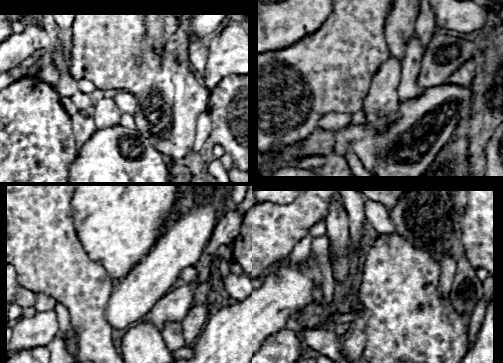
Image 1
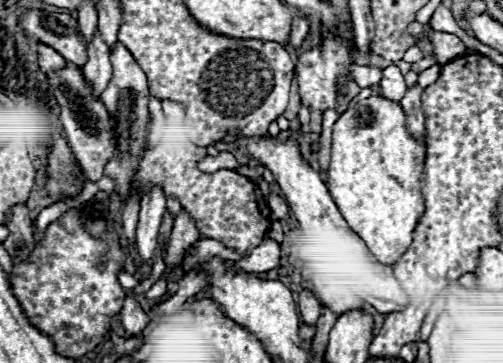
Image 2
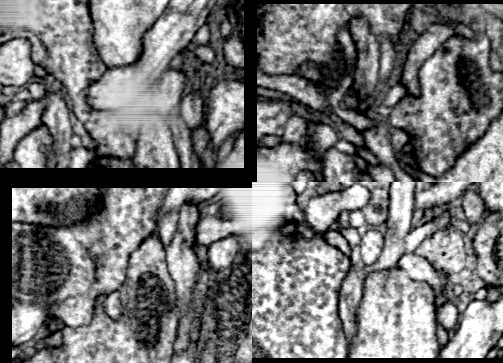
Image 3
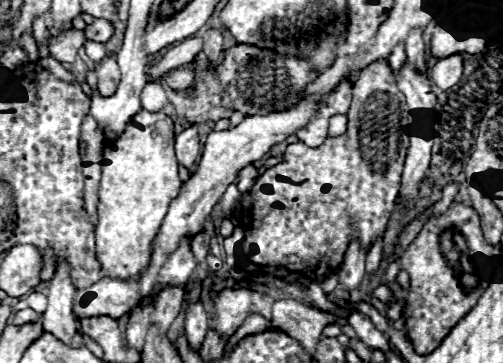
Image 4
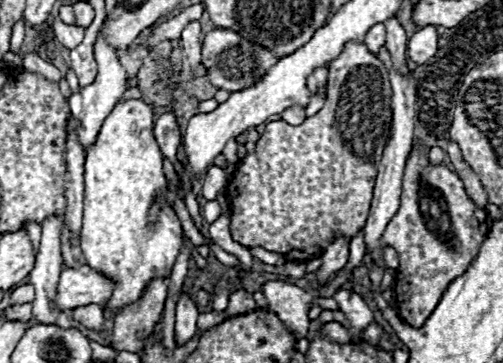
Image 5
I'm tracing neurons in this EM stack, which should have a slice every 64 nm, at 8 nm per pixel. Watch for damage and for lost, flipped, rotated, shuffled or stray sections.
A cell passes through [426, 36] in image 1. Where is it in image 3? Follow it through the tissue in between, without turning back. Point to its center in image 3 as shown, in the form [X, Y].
[189, 216]

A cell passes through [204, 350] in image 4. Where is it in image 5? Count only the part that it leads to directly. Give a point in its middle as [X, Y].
[209, 319]

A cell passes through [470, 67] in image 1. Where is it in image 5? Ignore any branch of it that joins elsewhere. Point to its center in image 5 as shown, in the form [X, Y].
[422, 47]

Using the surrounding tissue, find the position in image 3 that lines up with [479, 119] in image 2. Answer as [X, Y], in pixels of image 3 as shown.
[285, 283]

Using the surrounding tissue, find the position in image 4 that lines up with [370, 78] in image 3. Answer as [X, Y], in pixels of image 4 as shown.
[358, 260]

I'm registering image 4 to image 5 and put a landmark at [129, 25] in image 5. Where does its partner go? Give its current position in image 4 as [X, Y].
[154, 39]

